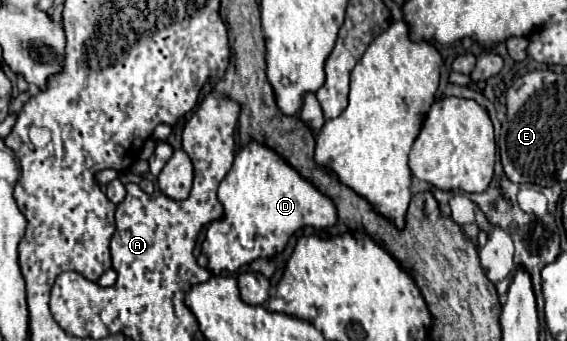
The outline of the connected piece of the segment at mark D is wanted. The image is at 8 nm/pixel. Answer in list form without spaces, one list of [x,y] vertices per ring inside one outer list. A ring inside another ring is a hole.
[[[248,143],[236,153],[234,165],[220,183],[218,199],[224,205],[224,215],[212,221],[202,243],[202,253],[208,257],[212,273],[238,271],[260,257],[274,257],[288,239],[302,227],[326,229],[336,225],[336,207],[314,185],[308,185],[294,169],[288,169],[272,149]]]

